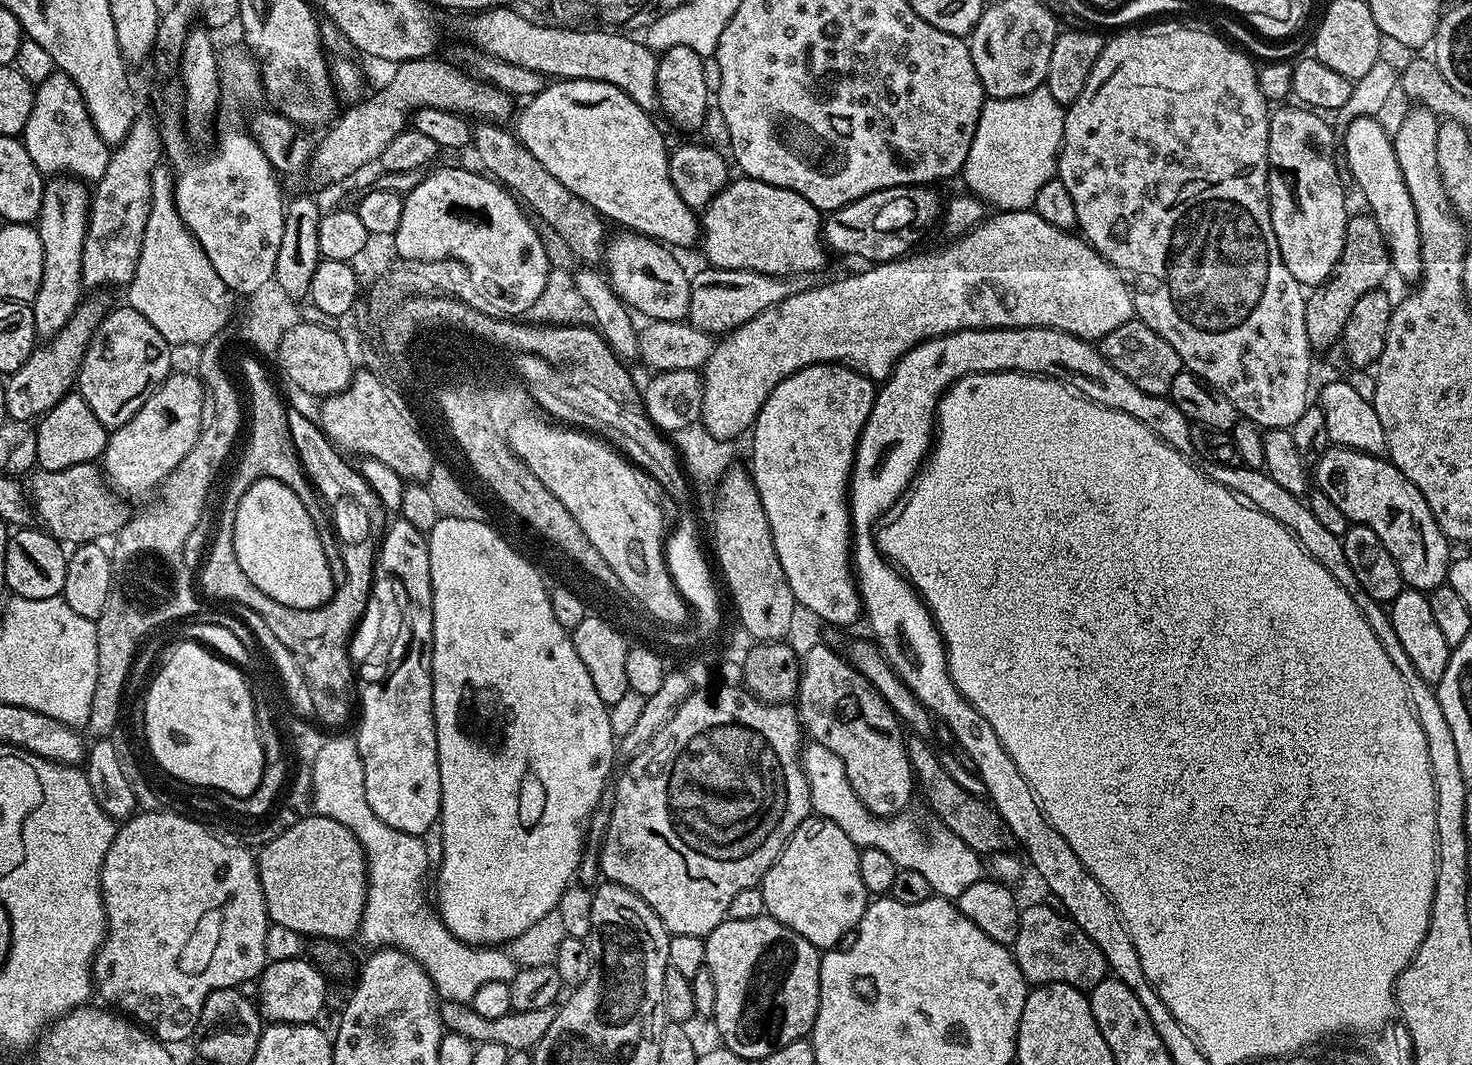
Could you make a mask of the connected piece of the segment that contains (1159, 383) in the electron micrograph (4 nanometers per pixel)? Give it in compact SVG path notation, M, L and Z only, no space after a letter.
M1139 318L1126 321L1122 326L1118 326L1118 330L1110 330L1110 334L1098 341L1098 347L1102 358L1106 358L1106 362L1110 362L1114 370L1118 370L1118 374L1130 378L1130 382L1134 382L1134 386L1138 386L1138 390L1146 394L1168 396L1174 378L1178 378L1182 371L1178 350L1174 350L1170 342L1150 330L1150 326L1146 326Z

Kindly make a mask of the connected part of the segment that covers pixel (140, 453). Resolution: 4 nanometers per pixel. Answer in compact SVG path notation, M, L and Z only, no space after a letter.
M191 371L169 374L130 422L111 429L102 457L102 471L109 488L121 498L144 496L151 488L152 491L159 489L166 478L164 472L176 460L186 458L185 452L192 448L200 424L200 407L205 403L204 384L199 376Z

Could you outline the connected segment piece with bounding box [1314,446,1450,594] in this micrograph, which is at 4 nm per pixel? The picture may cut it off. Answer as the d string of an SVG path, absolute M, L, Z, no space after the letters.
M1332 446L1328 451L1319 453L1316 462L1316 468L1314 464L1315 487L1323 492L1326 498L1330 498L1330 502L1334 502L1334 506L1338 506L1338 510L1342 510L1342 514L1346 514L1346 518L1351 523L1370 526L1370 530L1374 530L1374 534L1382 538L1382 546L1390 550L1390 558L1394 558L1407 587L1427 594L1447 581L1450 541L1438 526L1430 506L1426 506L1426 498L1422 498L1418 486L1414 486L1414 482L1410 482L1410 478L1406 478L1402 470L1394 467L1391 460L1384 456L1371 456L1365 452Z

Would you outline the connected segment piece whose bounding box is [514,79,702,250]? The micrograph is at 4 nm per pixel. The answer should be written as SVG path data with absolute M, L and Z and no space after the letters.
M557 79L525 104L528 105L514 116L516 137L542 166L546 166L546 170L550 170L550 174L554 174L554 178L558 178L558 182L562 182L562 186L566 186L566 190L578 194L578 198L585 200L605 221L612 223L613 220L621 229L659 240L676 250L690 247L695 240L697 243L702 224L697 213L682 202L678 190L674 190L674 182L670 182L669 145L664 145L659 126L634 98L606 82Z

